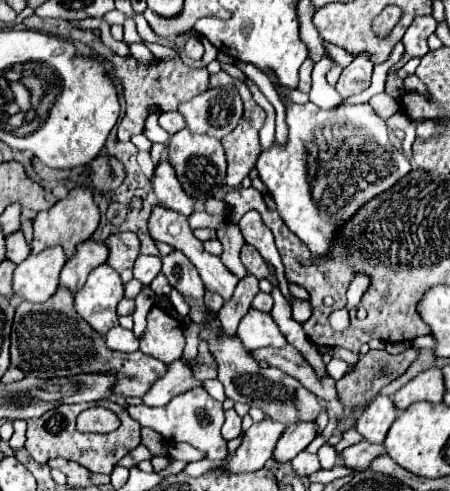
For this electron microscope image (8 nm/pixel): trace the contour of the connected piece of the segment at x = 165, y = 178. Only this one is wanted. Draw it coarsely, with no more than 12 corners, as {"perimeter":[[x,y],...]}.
{"perimeter":[[159,162],[151,188],[165,208],[193,214],[195,200],[177,182],[173,166]]}

